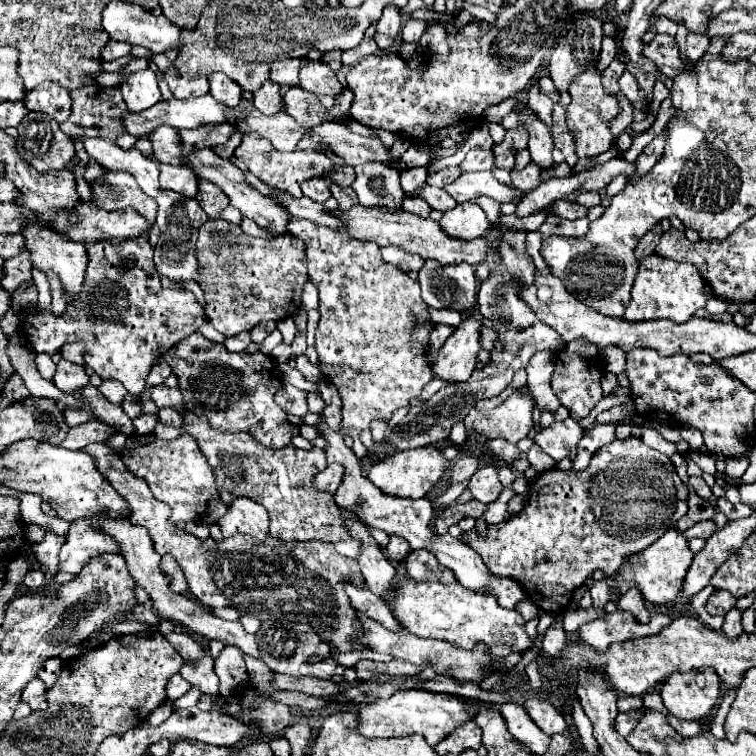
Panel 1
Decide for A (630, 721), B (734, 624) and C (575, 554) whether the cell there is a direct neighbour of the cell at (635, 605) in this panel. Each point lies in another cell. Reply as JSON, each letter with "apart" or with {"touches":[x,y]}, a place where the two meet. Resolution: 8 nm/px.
{"A":"apart","B":"apart","C":"apart"}

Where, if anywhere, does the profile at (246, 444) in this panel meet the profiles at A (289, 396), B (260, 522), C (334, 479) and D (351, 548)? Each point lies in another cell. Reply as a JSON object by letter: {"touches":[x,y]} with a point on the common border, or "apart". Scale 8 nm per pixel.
{"A":"apart","B":{"touches":[259,504]},"C":{"touches":[316,488]},"D":{"touches":[342,539]}}

